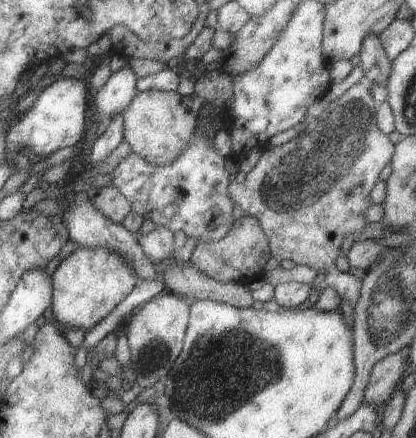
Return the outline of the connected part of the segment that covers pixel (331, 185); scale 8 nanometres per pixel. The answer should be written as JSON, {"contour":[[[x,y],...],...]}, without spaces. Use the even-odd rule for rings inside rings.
{"contour":[[[360,81],[353,84],[333,99],[317,117],[311,117],[305,129],[295,137],[278,146],[264,148],[254,167],[245,174],[243,183],[228,183],[232,203],[259,222],[271,256],[278,261],[291,260],[295,265],[308,265],[316,272],[323,269],[326,285],[351,305],[359,297],[359,278],[339,272],[335,268],[335,257],[346,235],[353,235],[353,241],[358,241],[363,227],[367,225],[364,211],[372,204],[369,191],[378,181],[379,171],[390,163],[394,152],[394,143],[376,126],[376,107],[367,83]]]}

